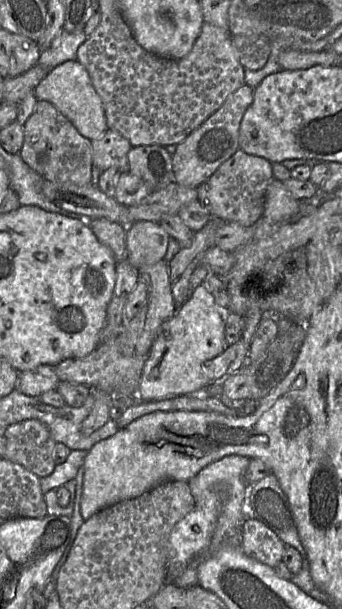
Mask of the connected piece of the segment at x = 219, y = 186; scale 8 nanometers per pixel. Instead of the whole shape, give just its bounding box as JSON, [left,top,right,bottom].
[197,148,274,226]

